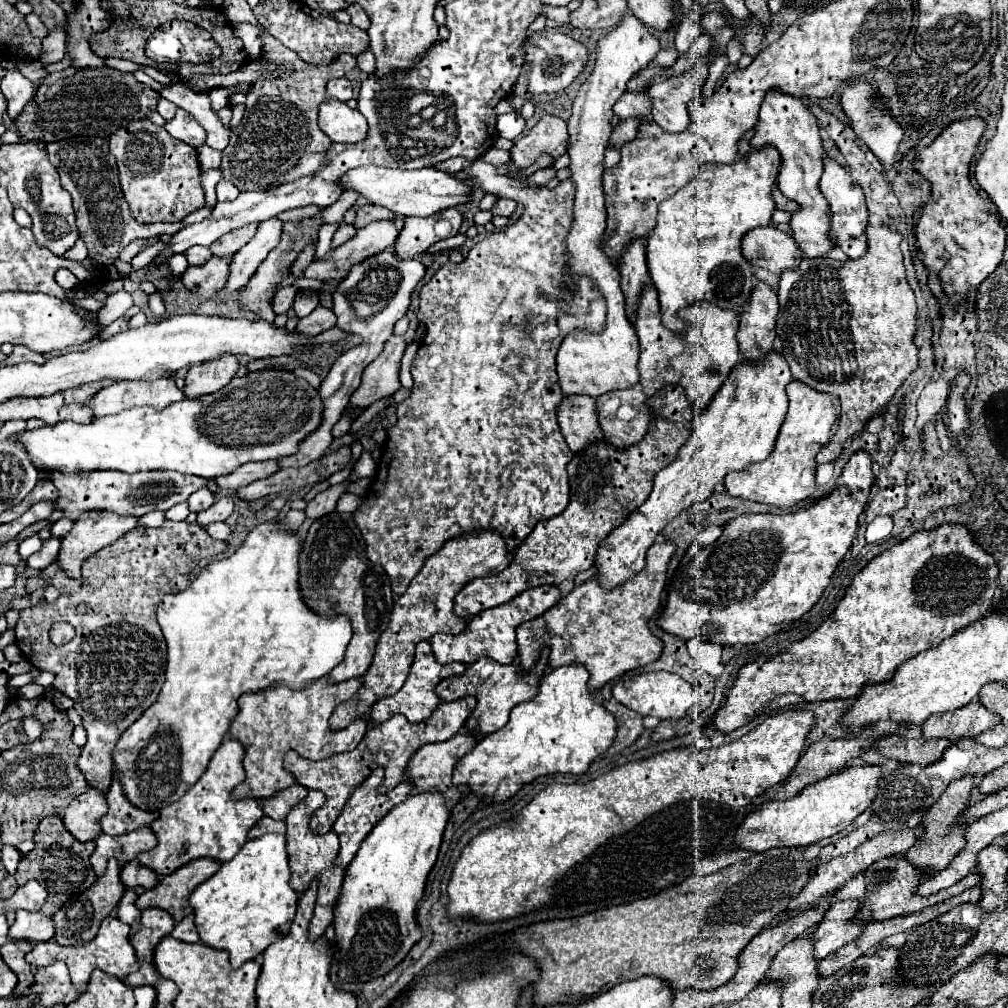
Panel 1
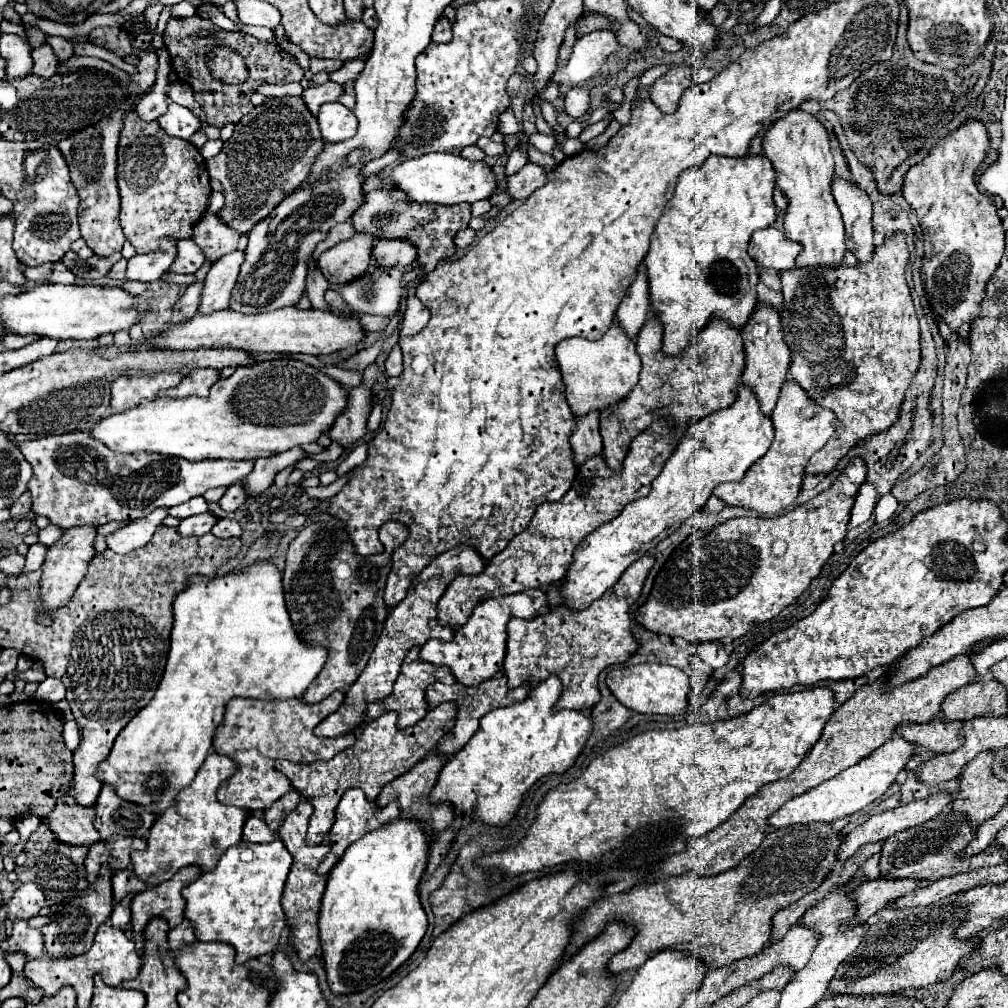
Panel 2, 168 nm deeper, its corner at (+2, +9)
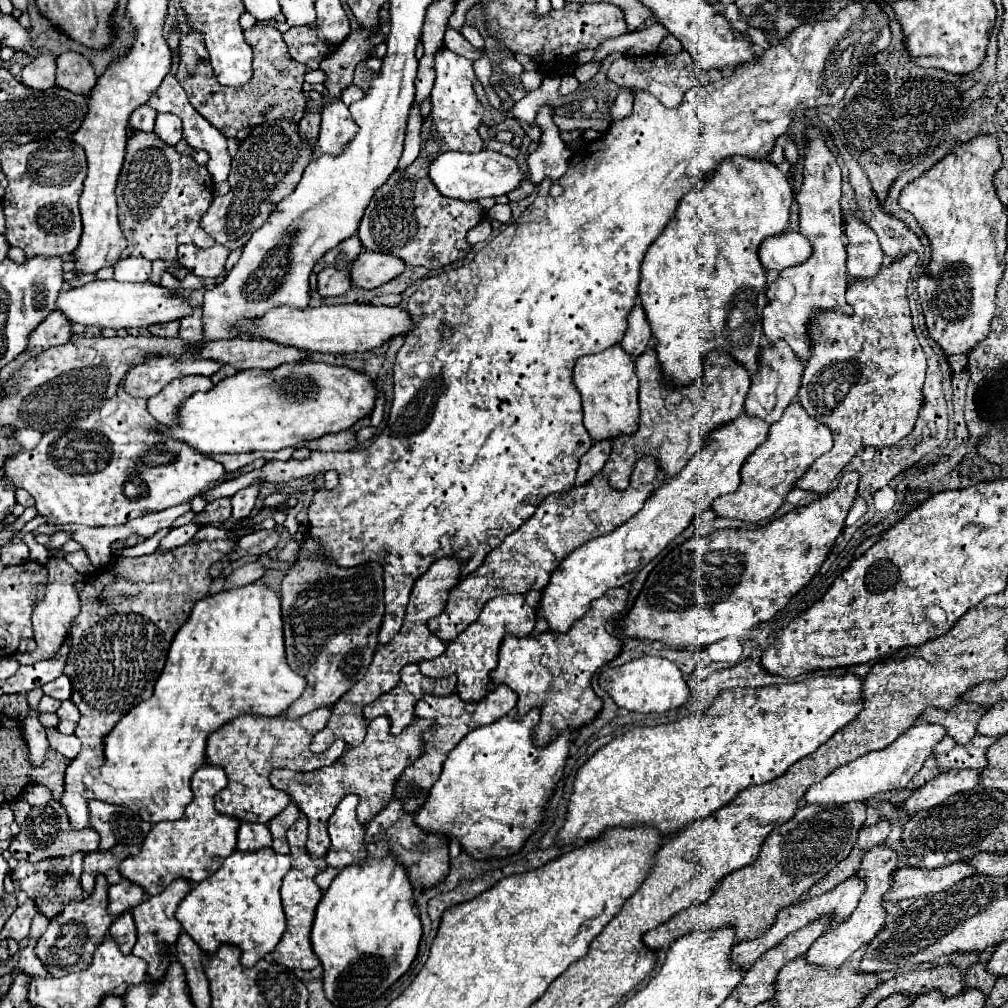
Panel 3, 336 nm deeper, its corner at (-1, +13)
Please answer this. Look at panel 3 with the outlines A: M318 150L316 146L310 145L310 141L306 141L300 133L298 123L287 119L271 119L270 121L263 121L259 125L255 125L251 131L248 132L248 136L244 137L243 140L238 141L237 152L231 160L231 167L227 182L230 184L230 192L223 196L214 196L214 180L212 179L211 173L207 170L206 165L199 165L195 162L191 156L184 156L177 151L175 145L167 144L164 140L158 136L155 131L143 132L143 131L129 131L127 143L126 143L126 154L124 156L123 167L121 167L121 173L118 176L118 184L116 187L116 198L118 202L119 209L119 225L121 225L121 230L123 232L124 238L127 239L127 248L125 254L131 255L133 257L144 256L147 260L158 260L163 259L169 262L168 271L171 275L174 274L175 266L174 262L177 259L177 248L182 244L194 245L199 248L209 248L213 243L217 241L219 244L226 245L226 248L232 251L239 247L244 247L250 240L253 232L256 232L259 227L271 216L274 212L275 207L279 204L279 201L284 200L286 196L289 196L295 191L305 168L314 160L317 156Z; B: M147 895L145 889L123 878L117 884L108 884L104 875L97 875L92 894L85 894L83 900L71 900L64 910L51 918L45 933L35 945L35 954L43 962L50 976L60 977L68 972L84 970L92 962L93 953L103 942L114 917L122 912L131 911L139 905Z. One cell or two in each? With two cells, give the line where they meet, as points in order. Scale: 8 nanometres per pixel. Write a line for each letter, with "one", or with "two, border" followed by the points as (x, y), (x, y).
A: two, border (214, 196), (207, 211), (201, 217), (199, 224), (216, 240)
B: two, border (110, 885), (107, 888), (107, 908), (114, 916)

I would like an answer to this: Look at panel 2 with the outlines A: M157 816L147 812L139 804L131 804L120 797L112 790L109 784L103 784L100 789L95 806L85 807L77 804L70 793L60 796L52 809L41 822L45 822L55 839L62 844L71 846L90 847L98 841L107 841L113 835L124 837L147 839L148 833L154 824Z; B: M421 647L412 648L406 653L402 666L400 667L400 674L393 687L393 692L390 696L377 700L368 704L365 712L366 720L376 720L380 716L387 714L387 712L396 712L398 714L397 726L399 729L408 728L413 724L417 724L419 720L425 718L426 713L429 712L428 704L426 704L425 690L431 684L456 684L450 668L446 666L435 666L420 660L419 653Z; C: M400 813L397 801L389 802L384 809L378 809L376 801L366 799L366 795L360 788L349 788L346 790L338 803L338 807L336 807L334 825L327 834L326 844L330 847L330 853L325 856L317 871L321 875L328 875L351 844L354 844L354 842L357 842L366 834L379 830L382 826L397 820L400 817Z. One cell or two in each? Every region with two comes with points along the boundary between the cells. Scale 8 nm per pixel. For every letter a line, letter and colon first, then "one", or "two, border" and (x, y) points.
A: two, border (93, 807), (93, 826), (99, 833), (101, 840)
B: one
C: one

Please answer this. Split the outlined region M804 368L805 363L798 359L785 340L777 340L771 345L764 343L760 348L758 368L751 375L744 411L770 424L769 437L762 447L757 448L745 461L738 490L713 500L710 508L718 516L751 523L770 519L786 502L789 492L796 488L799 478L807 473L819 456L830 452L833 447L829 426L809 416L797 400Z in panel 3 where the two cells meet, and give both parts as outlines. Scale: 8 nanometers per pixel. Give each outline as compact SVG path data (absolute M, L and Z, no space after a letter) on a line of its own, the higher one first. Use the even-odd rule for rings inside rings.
M777 340L771 345L764 343L760 348L757 371L751 375L751 385L744 401L744 411L747 411L750 416L765 420L770 425L780 420L787 406L797 400L804 368L805 363L798 359L785 340Z
M798 400L793 401L783 411L782 418L770 425L767 441L745 461L738 490L718 496L710 508L723 518L751 523L770 519L786 502L789 492L796 488L799 478L807 473L819 456L830 452L831 447L833 436L829 426L809 416Z

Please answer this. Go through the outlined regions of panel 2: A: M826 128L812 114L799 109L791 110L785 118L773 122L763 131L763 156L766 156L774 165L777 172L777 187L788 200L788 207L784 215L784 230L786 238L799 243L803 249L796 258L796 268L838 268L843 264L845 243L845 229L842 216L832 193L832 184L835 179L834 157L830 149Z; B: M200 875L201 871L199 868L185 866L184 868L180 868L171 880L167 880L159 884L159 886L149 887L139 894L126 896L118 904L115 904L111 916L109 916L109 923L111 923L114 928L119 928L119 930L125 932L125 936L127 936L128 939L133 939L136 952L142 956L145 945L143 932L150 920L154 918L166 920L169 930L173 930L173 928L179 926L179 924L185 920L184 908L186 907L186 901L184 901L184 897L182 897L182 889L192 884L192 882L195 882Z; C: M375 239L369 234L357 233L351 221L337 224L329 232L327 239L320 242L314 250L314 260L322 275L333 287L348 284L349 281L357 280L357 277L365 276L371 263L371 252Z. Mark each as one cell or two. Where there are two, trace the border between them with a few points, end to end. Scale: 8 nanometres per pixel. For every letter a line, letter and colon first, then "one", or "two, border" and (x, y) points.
A: one
B: two, border (133, 895), (130, 903), (130, 926), (133, 938)
C: two, border (356, 233), (348, 239), (326, 249), (319, 256), (318, 260)

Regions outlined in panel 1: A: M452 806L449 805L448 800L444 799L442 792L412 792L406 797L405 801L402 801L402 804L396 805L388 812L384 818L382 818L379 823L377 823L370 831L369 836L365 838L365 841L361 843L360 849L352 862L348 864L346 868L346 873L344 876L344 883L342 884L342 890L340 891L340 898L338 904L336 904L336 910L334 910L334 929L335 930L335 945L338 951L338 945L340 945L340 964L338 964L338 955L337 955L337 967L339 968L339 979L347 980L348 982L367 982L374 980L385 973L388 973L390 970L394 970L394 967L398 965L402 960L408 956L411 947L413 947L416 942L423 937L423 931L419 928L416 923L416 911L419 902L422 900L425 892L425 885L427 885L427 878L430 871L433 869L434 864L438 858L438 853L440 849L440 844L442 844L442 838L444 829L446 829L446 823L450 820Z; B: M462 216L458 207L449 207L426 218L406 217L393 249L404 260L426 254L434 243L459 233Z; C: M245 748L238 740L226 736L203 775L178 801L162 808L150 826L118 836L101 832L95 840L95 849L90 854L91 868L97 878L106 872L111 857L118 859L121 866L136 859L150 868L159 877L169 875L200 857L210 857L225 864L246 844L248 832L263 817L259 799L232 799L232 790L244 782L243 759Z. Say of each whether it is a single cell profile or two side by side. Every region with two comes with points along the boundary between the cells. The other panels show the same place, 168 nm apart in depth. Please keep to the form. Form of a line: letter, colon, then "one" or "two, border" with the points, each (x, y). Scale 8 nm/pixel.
A: one
B: one
C: two, border (148, 826), (153, 830), (156, 843), (152, 848), (143, 850), (136, 858)

